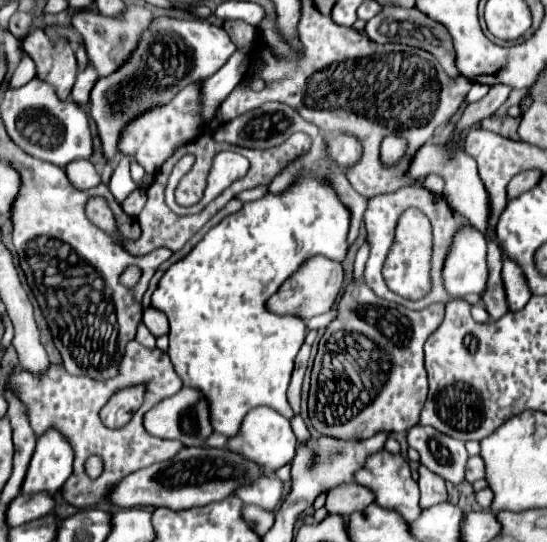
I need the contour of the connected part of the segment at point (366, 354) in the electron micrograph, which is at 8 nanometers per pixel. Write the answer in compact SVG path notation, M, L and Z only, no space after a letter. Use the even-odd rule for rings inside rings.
M365 282L349 284L337 302L337 308L339 316L327 326L311 372L309 418L313 428L319 434L329 434L333 438L371 438L377 430L385 430L385 434L409 430L419 422L419 412L427 398L423 344L441 324L445 308L433 304L425 310L413 312L405 306L377 298Z

